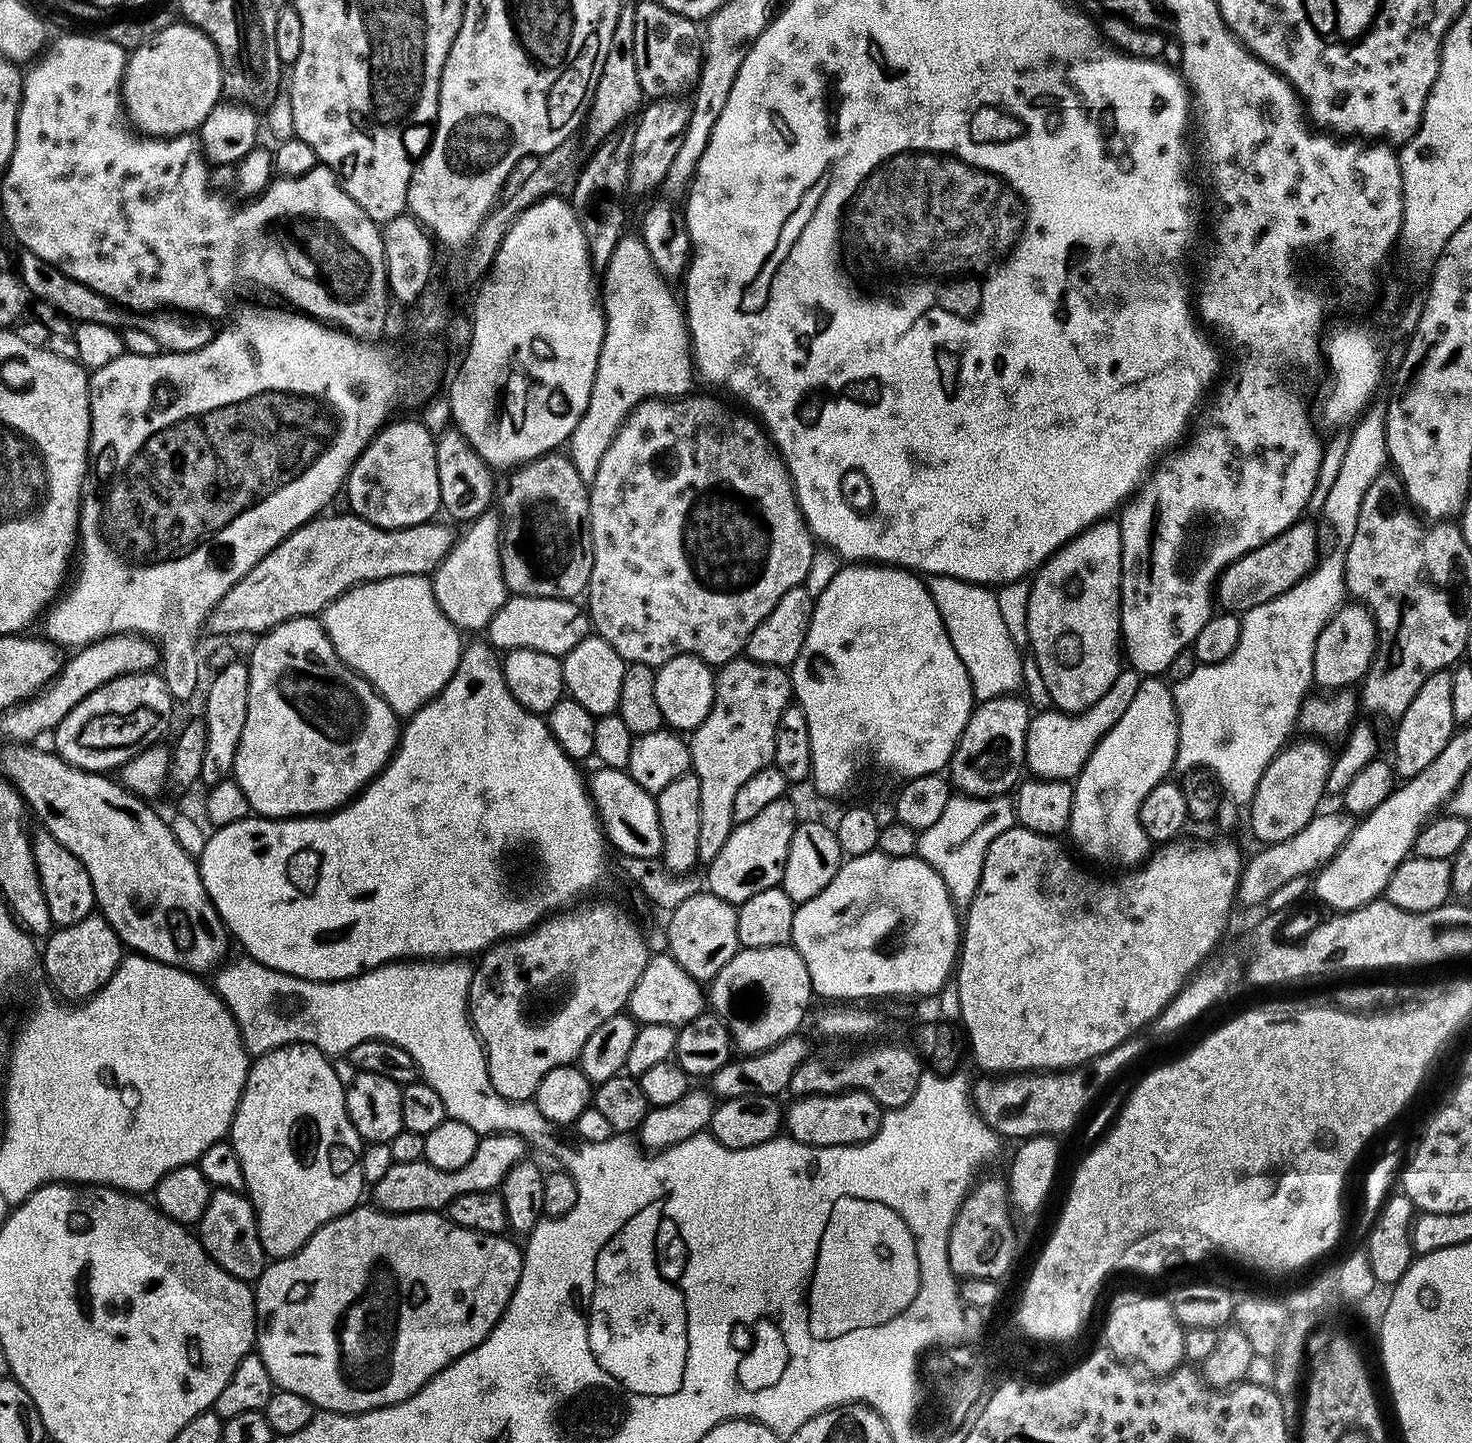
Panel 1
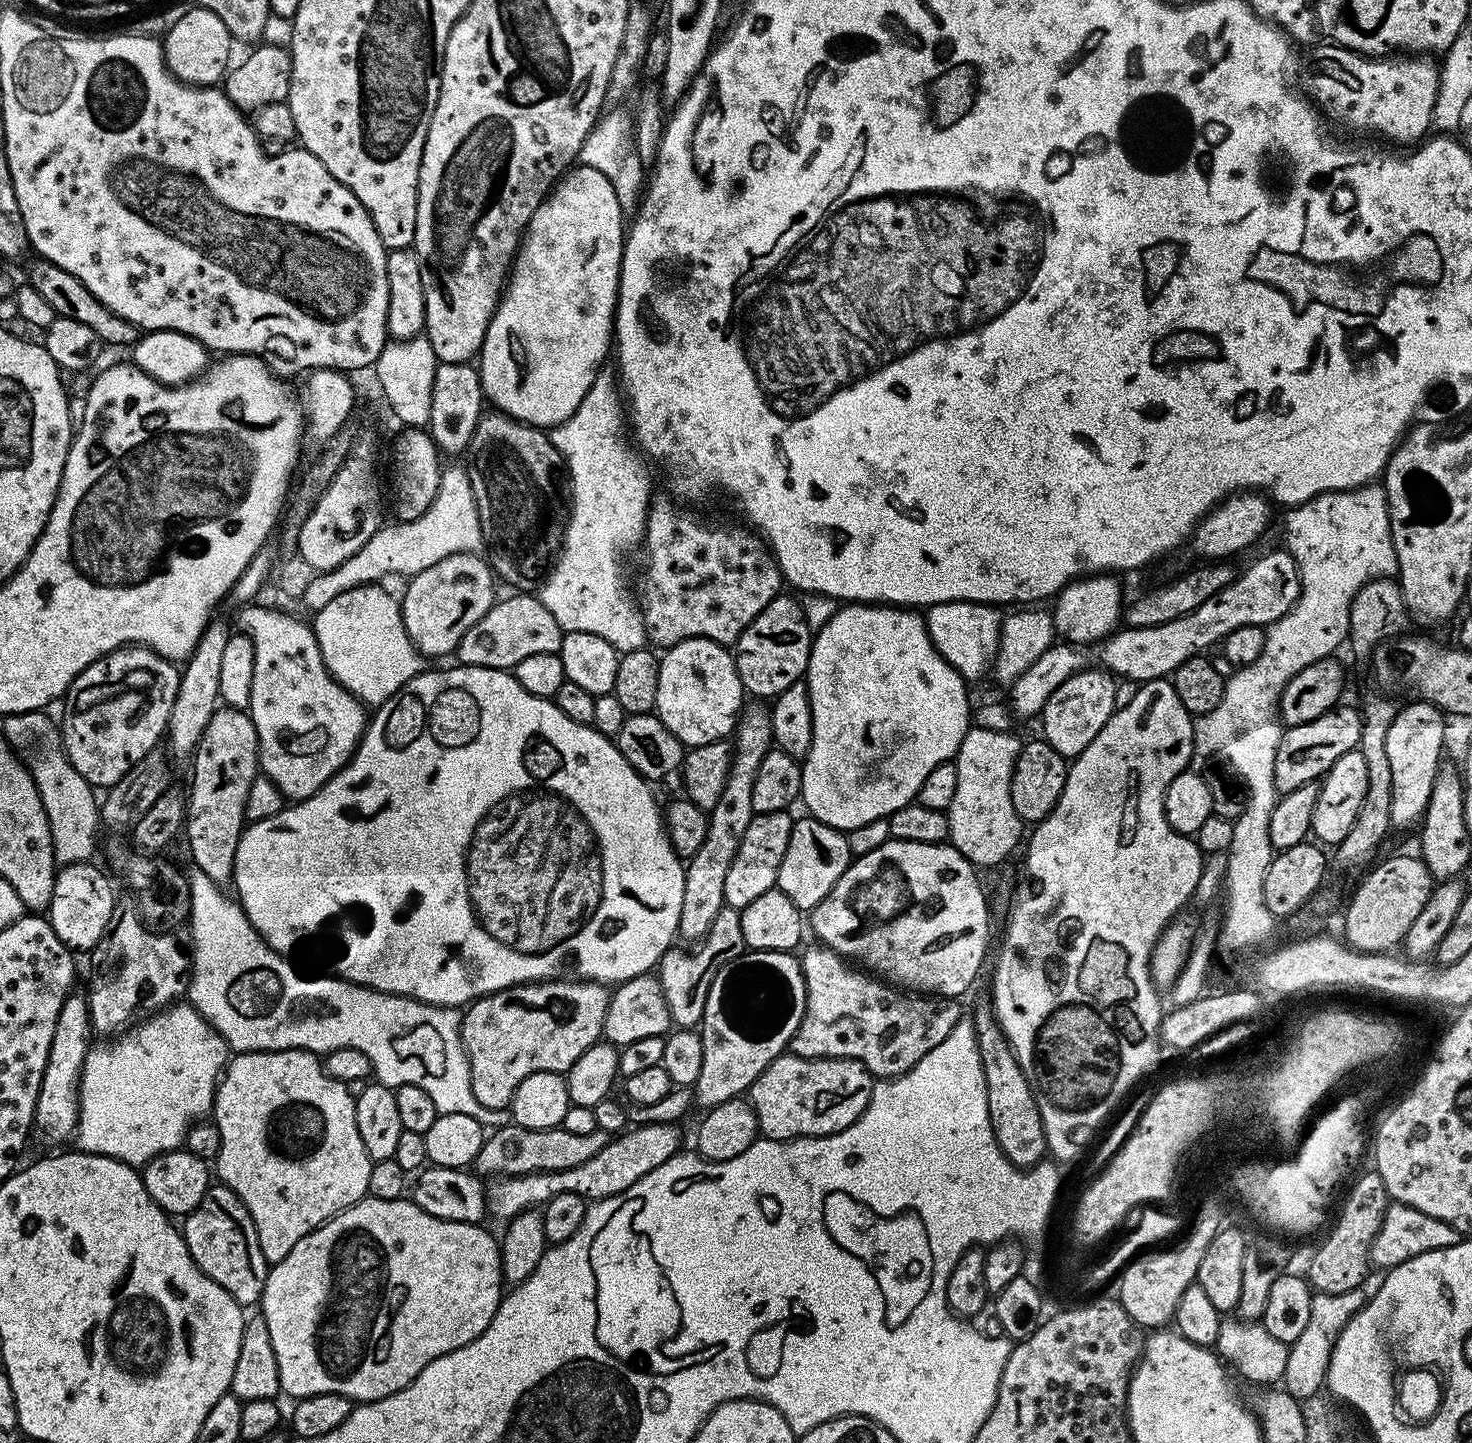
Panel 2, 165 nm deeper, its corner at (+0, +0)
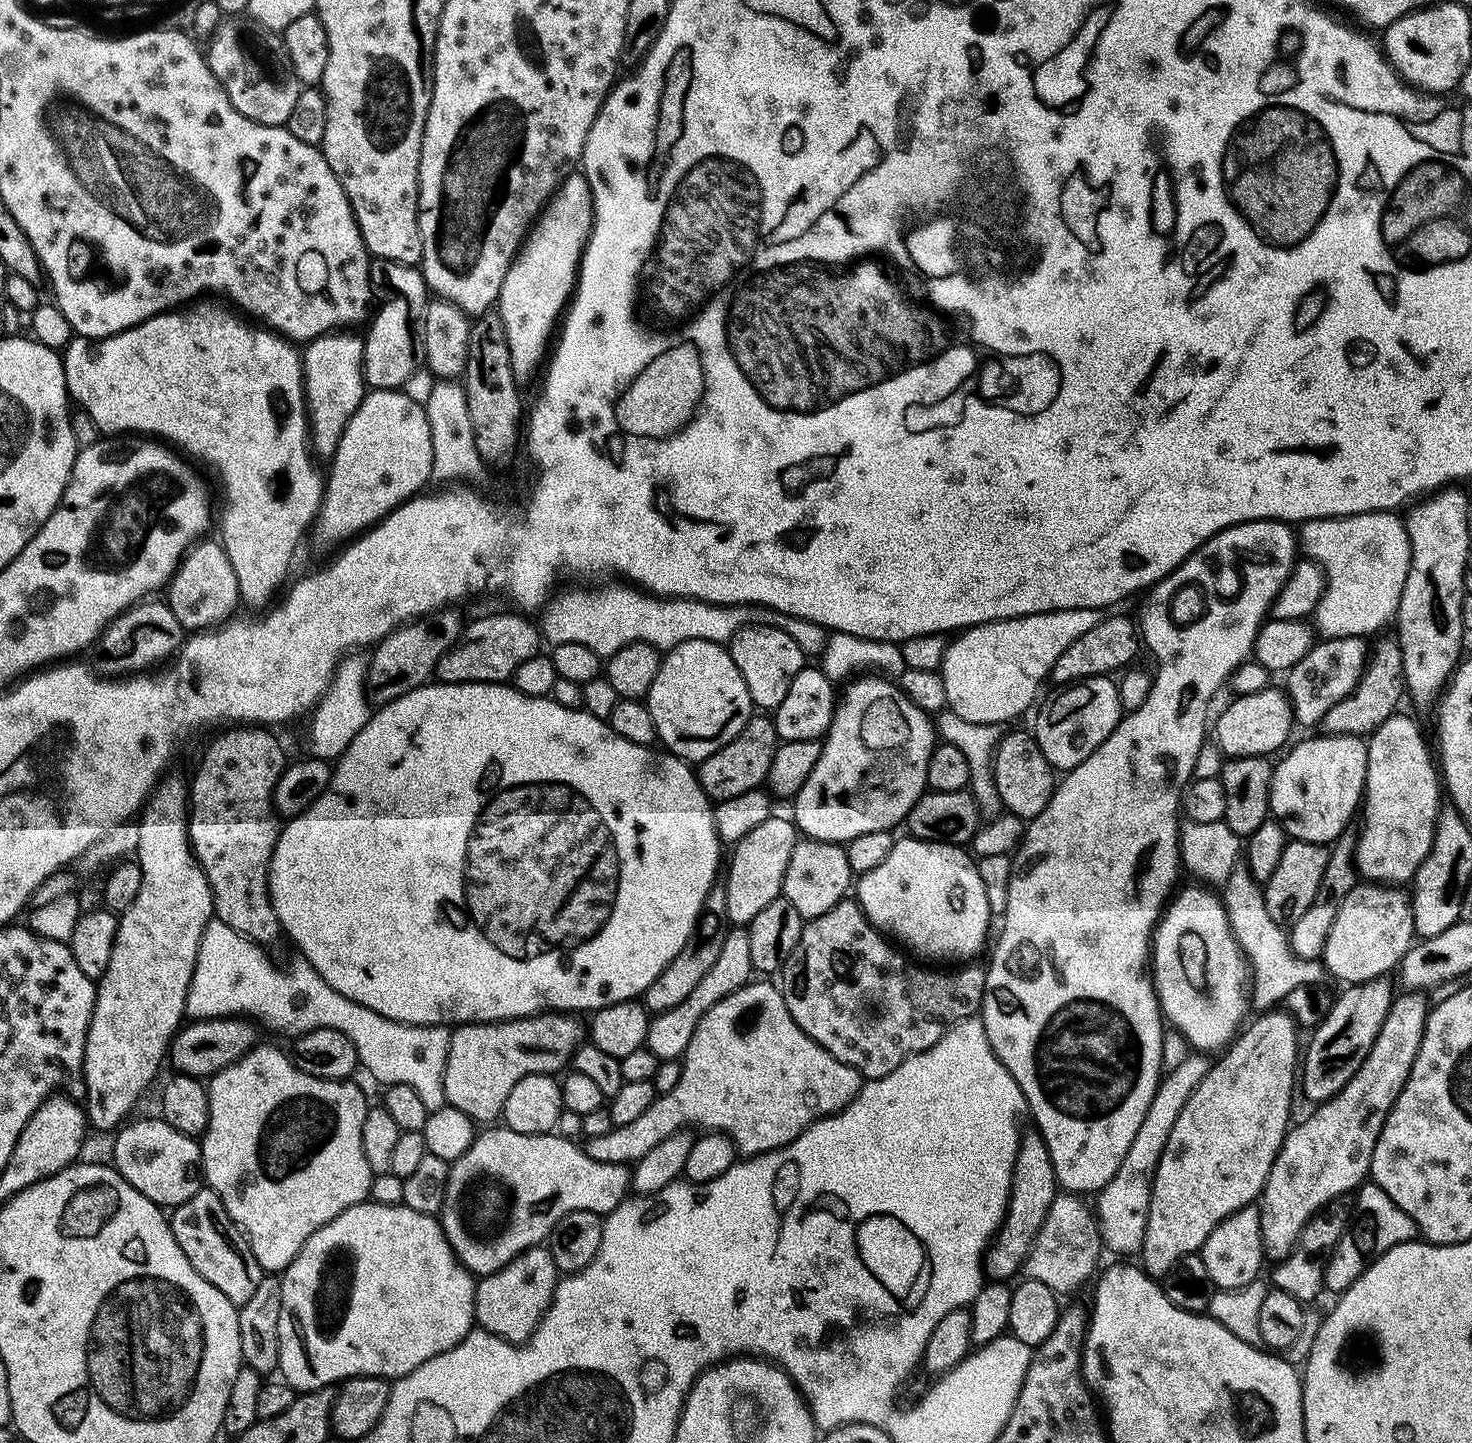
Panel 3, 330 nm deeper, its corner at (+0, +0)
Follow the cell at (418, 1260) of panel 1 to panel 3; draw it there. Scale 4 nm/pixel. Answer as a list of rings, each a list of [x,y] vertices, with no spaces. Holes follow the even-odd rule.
[[[365,1202],[347,1208],[338,1218],[322,1226],[302,1246],[302,1250],[293,1258],[290,1267],[285,1268],[280,1282],[282,1286],[282,1314],[278,1318],[278,1346],[280,1347],[279,1375],[297,1393],[312,1392],[315,1388],[339,1385],[354,1376],[383,1376],[399,1378],[410,1374],[422,1362],[458,1346],[473,1331],[476,1315],[474,1314],[474,1294],[476,1280],[468,1269],[461,1266],[452,1248],[446,1242],[444,1231],[440,1228],[435,1215],[410,1210],[403,1204],[378,1204]]]

